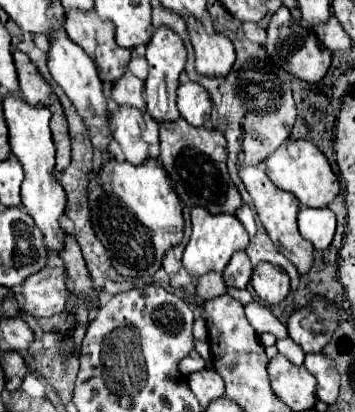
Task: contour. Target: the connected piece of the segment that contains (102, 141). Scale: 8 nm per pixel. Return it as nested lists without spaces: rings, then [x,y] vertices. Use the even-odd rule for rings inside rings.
[[[54,30],[50,34],[50,52],[48,52],[48,70],[56,84],[66,92],[66,96],[72,100],[72,104],[78,108],[78,114],[84,118],[86,126],[90,128],[90,138],[94,148],[104,150],[108,148],[108,142],[112,140],[110,128],[108,128],[108,106],[106,98],[102,94],[102,80],[98,78],[94,62],[88,58],[88,54],[82,52],[78,44],[74,44],[64,30]]]

